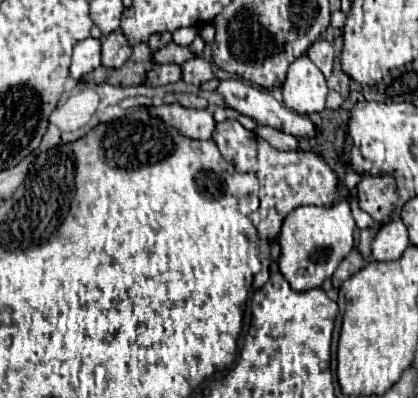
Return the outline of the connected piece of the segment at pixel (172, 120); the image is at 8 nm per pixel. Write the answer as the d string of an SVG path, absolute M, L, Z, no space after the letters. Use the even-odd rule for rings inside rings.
M162 104L162 106L150 106L148 112L156 118L164 120L168 126L176 128L186 138L208 140L216 126L212 110L208 110L208 108L192 110L192 108L184 108L178 104Z

